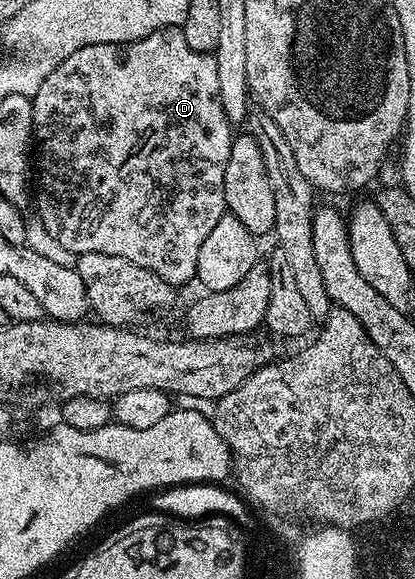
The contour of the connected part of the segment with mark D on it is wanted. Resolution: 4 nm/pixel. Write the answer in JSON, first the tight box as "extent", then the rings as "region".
{"extent":[31,26,233,288],"region":[[[166,26],[149,36],[138,38],[135,42],[114,42],[113,44],[89,44],[88,46],[82,46],[77,48],[77,52],[73,52],[65,60],[61,60],[61,64],[57,64],[53,68],[53,72],[49,72],[49,76],[45,76],[41,88],[37,88],[34,98],[31,99],[33,124],[35,125],[33,142],[37,147],[37,162],[39,158],[40,194],[37,218],[38,221],[45,224],[45,228],[49,228],[49,236],[53,236],[53,240],[57,240],[62,246],[69,248],[69,252],[73,252],[77,256],[88,254],[89,252],[105,252],[109,256],[121,256],[141,268],[149,268],[149,272],[161,276],[161,280],[165,280],[170,286],[176,288],[182,288],[187,281],[192,281],[195,278],[197,256],[201,253],[201,244],[205,244],[205,236],[209,236],[209,232],[213,232],[214,226],[217,225],[217,220],[221,220],[221,216],[227,213],[227,205],[225,204],[225,164],[229,164],[229,148],[231,147],[233,137],[233,127],[230,120],[225,116],[225,108],[219,95],[220,88],[221,80],[218,79],[217,60],[214,53],[202,54],[201,52],[193,52],[193,48],[189,48],[183,31],[178,26]]]}

